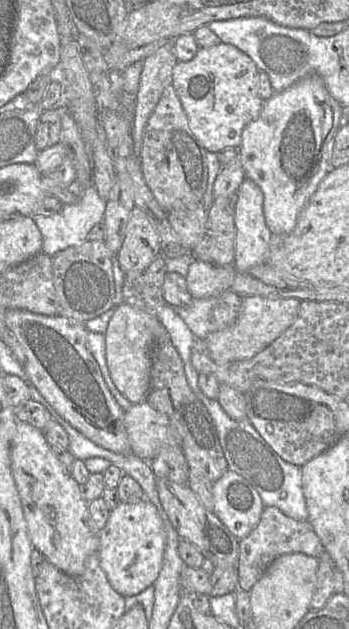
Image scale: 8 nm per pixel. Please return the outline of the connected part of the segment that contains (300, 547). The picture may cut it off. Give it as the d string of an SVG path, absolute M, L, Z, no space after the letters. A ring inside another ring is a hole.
M265 507L256 527L247 537L239 540L238 587L250 592L270 563L280 555L303 553L319 558L324 551L322 542L308 520L297 521L286 516L277 507Z

